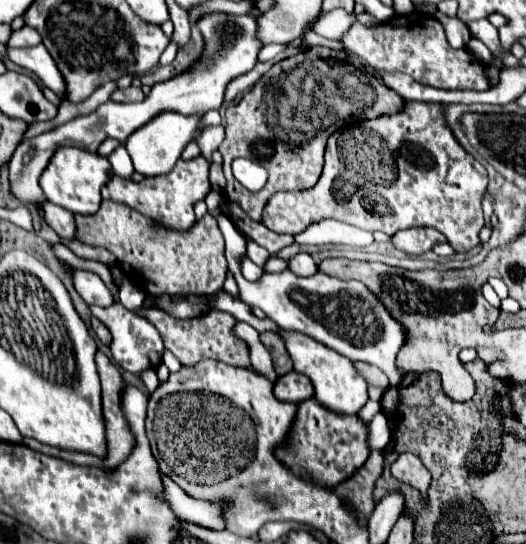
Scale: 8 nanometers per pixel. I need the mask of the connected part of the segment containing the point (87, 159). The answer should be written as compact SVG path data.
M59 147L53 153L47 169L43 171L39 185L51 203L65 207L73 213L91 215L99 209L99 203L101 203L99 191L109 179L113 179L113 169L107 157L99 153L89 153L79 147Z

